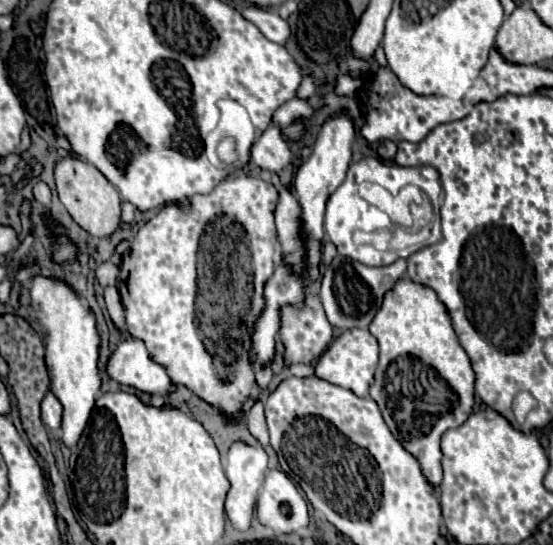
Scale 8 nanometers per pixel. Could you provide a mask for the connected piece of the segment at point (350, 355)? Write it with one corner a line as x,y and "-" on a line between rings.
346,329
321,355
314,365
316,377
354,391
360,397
368,395
368,387
374,383
374,369
378,363
378,341
368,329

